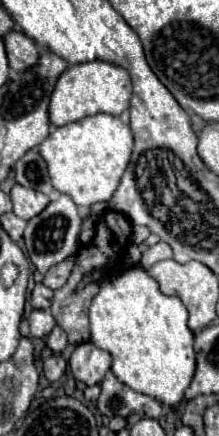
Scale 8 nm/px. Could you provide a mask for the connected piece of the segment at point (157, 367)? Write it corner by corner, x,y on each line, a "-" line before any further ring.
133,267
123,271
119,277
101,283
101,291
95,295
91,309
91,341
109,351
113,357
111,371
121,379
121,383
129,385
133,391
149,395
157,399
163,407
177,407
185,397
185,391
195,375
197,361
193,351
193,333
187,327
187,309
177,297
165,297
159,291
159,285
153,277
149,277
141,267

